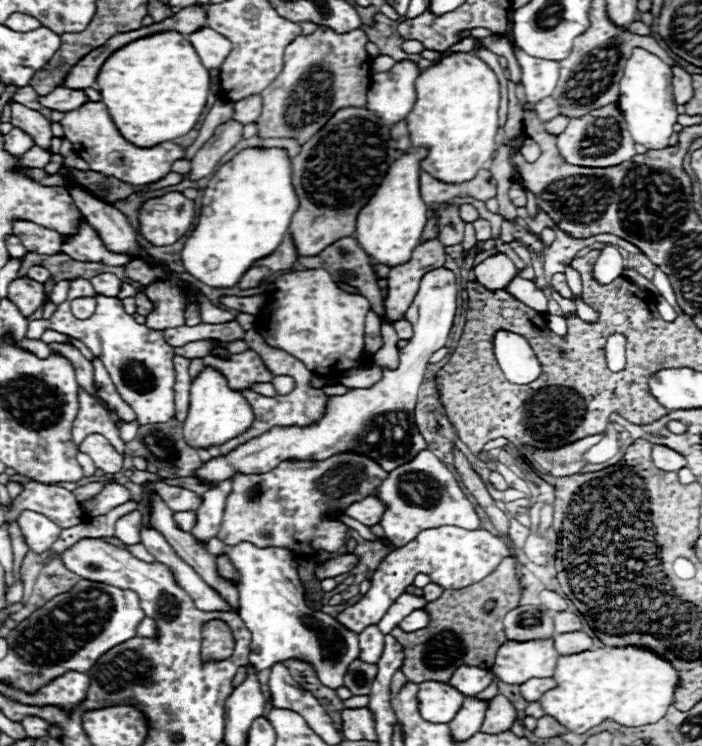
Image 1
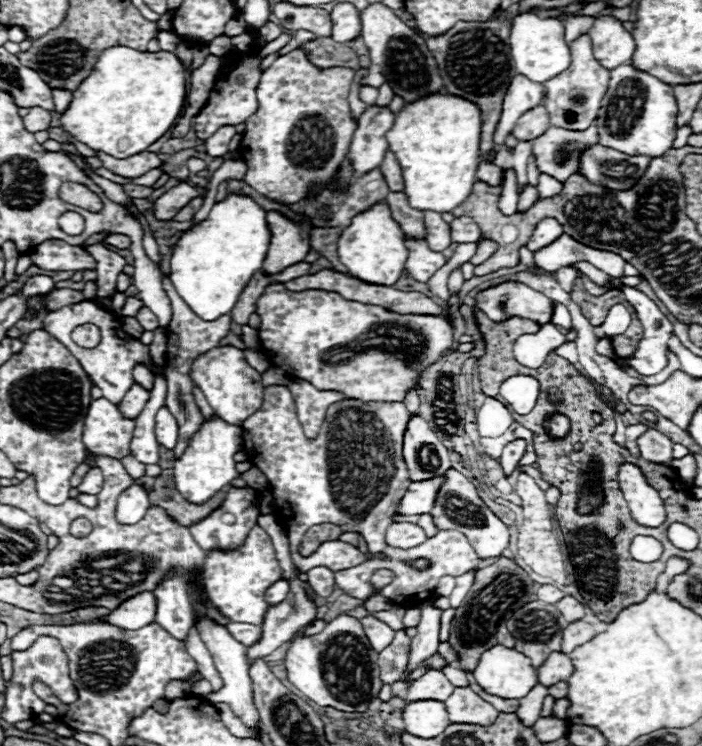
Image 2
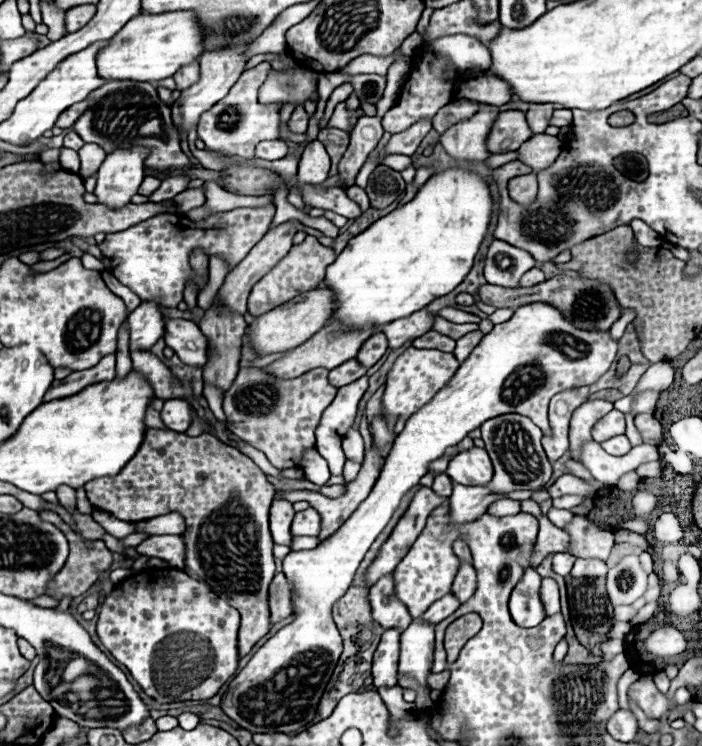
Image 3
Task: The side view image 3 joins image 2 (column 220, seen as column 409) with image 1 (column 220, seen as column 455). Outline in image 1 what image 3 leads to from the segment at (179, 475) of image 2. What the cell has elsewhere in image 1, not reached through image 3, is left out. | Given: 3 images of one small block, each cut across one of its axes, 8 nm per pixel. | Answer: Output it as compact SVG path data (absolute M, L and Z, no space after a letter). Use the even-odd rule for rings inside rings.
M204 368L194 380L190 388L190 410L182 426L184 440L188 446L198 450L208 450L210 446L222 446L224 442L246 432L254 422L254 412L250 404L242 398L240 392L228 388L224 376L216 370Z

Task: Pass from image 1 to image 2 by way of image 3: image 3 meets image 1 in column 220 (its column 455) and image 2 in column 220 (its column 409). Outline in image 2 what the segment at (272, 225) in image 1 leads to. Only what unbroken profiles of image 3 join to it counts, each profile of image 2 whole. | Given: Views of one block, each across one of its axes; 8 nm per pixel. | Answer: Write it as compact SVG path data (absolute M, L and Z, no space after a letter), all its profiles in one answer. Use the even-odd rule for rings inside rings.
M230 194L224 202L214 204L210 216L204 222L200 222L198 226L192 226L176 242L176 246L172 250L168 278L174 284L180 298L188 304L188 308L192 308L192 312L196 312L206 322L216 320L234 308L234 304L236 304L238 296L242 294L242 290L246 288L248 280L262 268L264 256L268 252L268 244L270 244L270 230L266 224L266 212L248 196Z

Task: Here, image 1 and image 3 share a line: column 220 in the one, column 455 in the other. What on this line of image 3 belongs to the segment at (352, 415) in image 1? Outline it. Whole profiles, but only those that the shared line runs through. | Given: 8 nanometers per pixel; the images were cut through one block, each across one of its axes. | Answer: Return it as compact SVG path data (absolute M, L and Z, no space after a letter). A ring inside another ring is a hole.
M474 446L456 454L450 460L446 474L464 486L482 486L492 480L492 462L484 448Z

